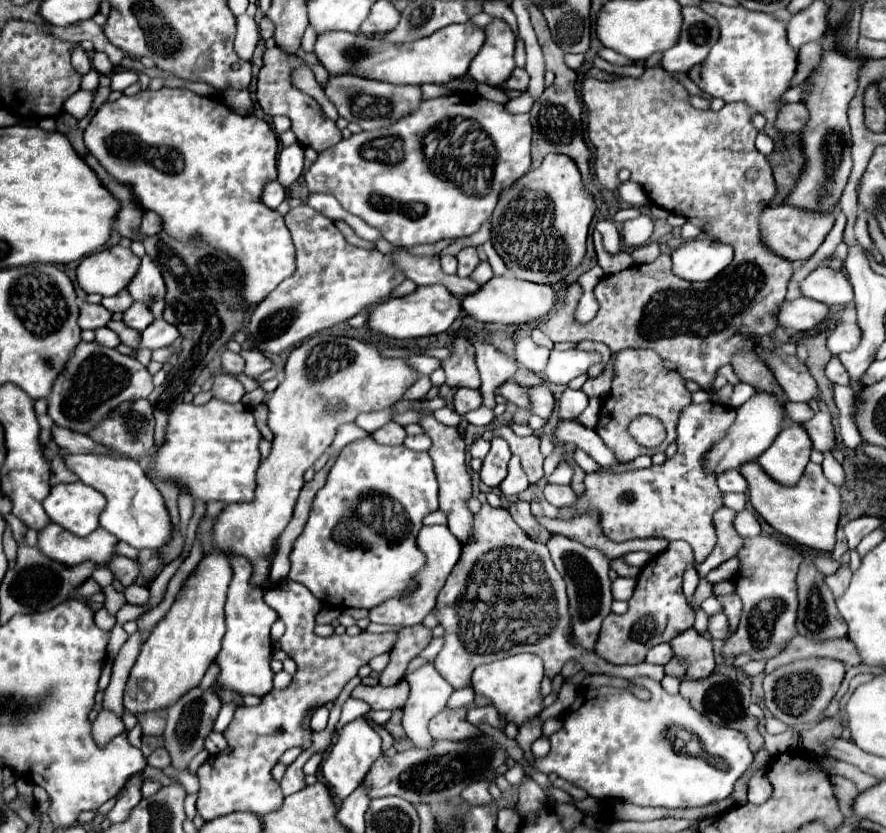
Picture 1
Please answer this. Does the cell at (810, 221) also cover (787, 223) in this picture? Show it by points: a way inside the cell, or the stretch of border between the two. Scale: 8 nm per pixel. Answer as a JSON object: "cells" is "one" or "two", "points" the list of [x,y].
{"cells":"one","points":[[798,225]]}

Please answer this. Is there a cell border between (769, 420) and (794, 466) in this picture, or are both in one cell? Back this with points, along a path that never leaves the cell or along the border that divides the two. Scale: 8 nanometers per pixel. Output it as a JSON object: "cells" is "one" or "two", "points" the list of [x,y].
{"cells":"two","points":[[756,461],[760,457],[760,454],[763,454],[775,442],[776,436],[778,436],[778,434],[780,434],[780,432],[783,430],[784,425]]}

